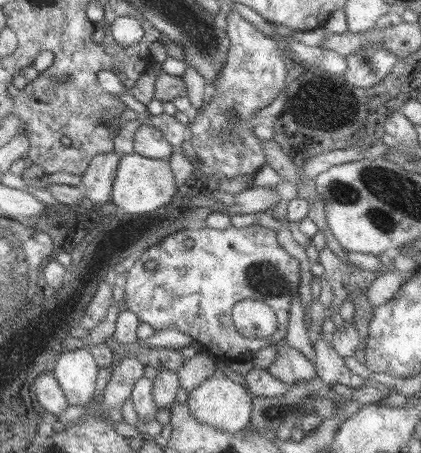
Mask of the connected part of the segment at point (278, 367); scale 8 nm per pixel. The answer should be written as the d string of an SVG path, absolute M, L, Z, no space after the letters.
M283 337L274 344L274 360L266 366L265 371L282 382L285 386L306 383L315 378L313 364L304 358L300 351L292 349Z

